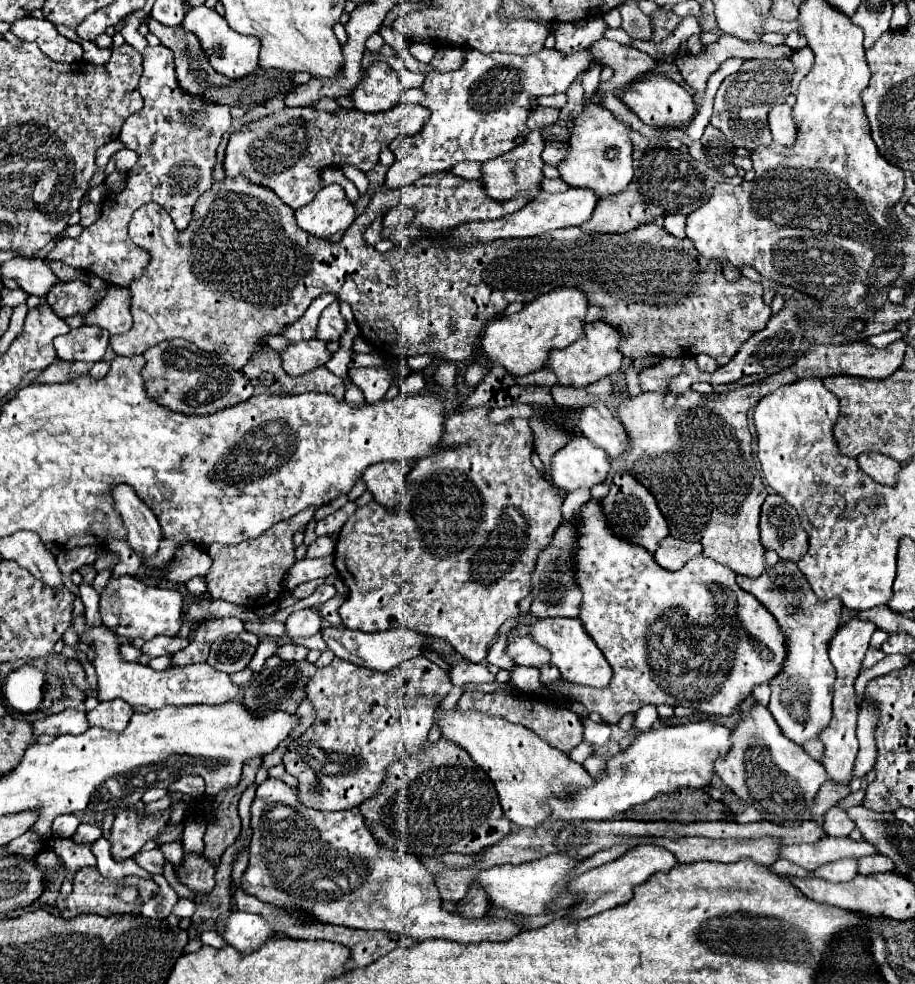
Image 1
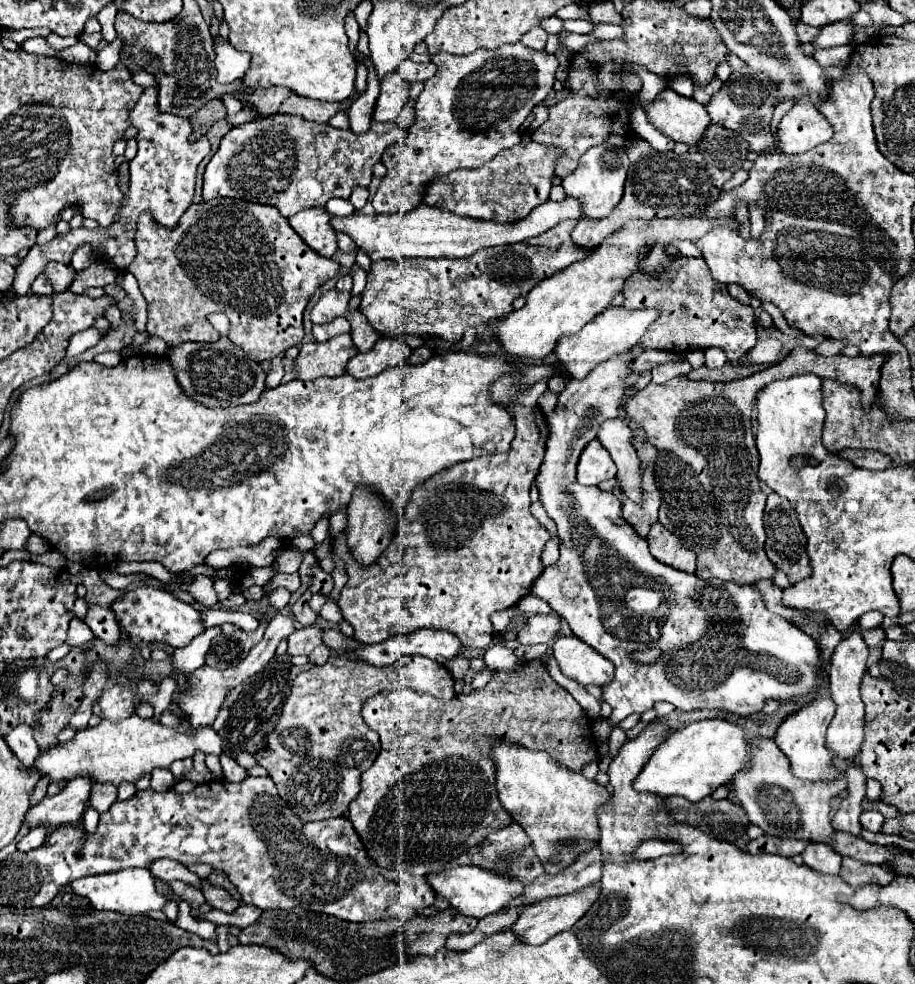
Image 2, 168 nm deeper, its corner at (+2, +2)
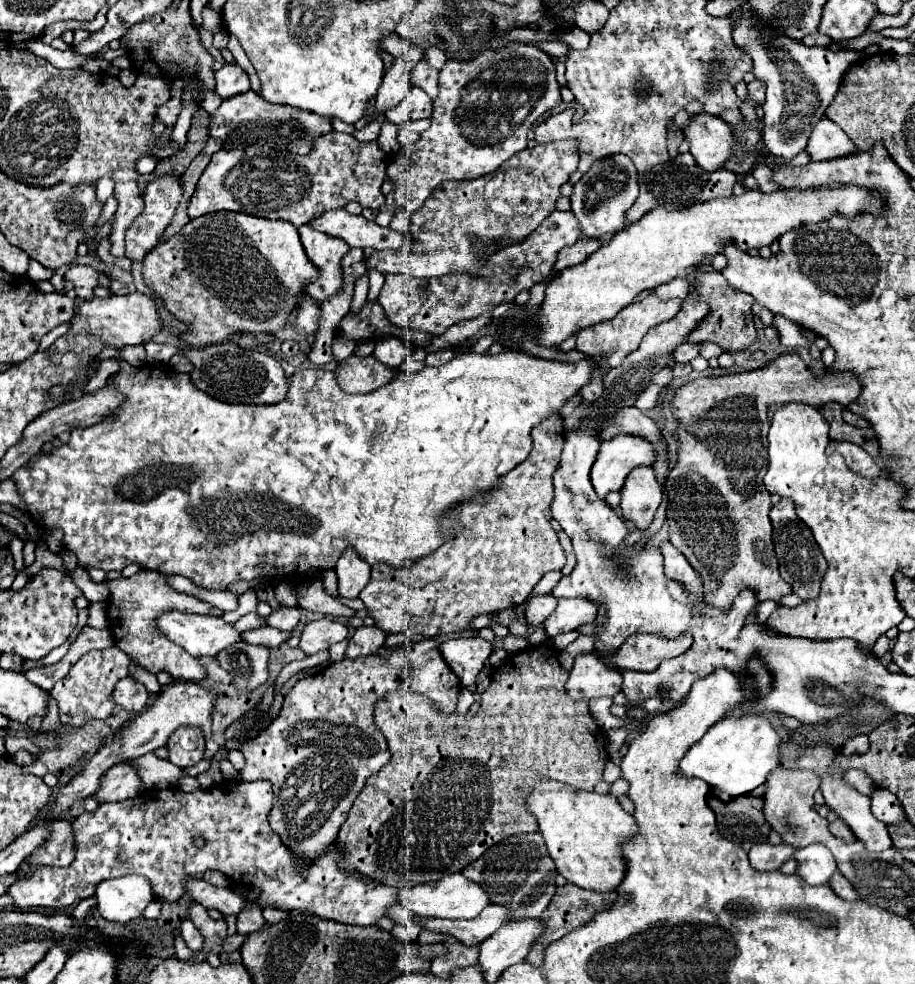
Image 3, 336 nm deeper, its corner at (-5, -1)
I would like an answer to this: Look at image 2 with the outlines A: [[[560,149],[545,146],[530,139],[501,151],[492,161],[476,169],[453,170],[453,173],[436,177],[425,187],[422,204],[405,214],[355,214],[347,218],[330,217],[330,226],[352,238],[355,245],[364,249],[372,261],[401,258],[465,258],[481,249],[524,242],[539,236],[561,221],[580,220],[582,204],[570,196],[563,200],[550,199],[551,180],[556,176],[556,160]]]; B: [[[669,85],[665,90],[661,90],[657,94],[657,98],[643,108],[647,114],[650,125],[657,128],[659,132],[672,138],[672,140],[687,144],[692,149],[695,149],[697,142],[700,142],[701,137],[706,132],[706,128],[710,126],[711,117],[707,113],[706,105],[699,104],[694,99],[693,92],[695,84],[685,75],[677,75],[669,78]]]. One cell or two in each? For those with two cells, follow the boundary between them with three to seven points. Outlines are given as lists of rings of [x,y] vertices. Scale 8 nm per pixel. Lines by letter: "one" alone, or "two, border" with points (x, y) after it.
A: two, border (549, 199), (537, 205), (523, 217), (510, 222), (462, 216), (446, 208), (422, 203)
B: two, border (668, 87), (682, 95), (693, 97)

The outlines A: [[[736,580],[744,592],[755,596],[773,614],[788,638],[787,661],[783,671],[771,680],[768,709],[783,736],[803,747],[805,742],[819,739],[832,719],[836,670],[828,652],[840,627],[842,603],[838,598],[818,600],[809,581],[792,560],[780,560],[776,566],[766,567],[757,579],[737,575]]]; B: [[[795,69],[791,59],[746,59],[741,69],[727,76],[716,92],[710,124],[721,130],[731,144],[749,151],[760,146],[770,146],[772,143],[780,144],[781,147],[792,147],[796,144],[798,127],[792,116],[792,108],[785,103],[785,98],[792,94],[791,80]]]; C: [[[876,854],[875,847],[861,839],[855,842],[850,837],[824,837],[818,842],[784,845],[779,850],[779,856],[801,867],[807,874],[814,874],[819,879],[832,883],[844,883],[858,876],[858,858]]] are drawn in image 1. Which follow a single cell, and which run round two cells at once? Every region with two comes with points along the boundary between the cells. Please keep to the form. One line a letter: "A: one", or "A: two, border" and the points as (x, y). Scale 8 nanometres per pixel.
A: one
B: two, border (784, 103), (778, 102), (767, 114), (768, 130), (774, 142)
C: two, border (857, 859), (840, 857), (819, 864), (811, 872)

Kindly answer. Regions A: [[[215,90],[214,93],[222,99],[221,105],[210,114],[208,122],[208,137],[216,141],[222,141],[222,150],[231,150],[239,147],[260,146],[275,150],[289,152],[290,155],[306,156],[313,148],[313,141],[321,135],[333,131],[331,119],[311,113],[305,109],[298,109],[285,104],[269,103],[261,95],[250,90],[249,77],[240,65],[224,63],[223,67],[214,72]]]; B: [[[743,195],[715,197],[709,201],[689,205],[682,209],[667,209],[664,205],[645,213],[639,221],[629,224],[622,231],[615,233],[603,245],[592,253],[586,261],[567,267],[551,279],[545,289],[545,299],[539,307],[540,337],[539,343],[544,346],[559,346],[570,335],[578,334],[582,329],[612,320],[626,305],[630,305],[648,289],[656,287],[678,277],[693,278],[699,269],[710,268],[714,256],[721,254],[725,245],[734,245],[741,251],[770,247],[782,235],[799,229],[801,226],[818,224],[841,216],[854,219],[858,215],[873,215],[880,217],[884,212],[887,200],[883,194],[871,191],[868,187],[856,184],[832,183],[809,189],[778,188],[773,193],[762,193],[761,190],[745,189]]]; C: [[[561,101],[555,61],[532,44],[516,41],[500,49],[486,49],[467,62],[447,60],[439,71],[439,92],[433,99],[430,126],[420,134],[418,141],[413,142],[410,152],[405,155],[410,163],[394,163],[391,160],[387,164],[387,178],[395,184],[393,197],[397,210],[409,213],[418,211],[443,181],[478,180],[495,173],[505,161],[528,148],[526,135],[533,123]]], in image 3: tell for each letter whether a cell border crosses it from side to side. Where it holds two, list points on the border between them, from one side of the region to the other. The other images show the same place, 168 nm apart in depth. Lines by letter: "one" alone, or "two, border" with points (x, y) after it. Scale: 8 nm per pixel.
A: two, border (249, 90), (235, 95), (222, 100)
B: one
C: one

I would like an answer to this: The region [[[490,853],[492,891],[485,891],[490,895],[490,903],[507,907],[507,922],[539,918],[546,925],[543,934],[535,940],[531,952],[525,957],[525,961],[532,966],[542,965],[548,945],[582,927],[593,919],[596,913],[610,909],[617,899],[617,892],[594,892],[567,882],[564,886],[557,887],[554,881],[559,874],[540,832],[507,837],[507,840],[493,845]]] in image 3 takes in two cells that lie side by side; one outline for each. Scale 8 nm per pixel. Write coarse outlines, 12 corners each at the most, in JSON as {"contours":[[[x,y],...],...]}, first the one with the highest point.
{"contours":[[[540,832],[492,846],[490,903],[539,918],[559,876]],[[571,883],[557,887],[540,914],[546,925],[525,961],[543,963],[545,949],[611,908],[617,892]]]}

